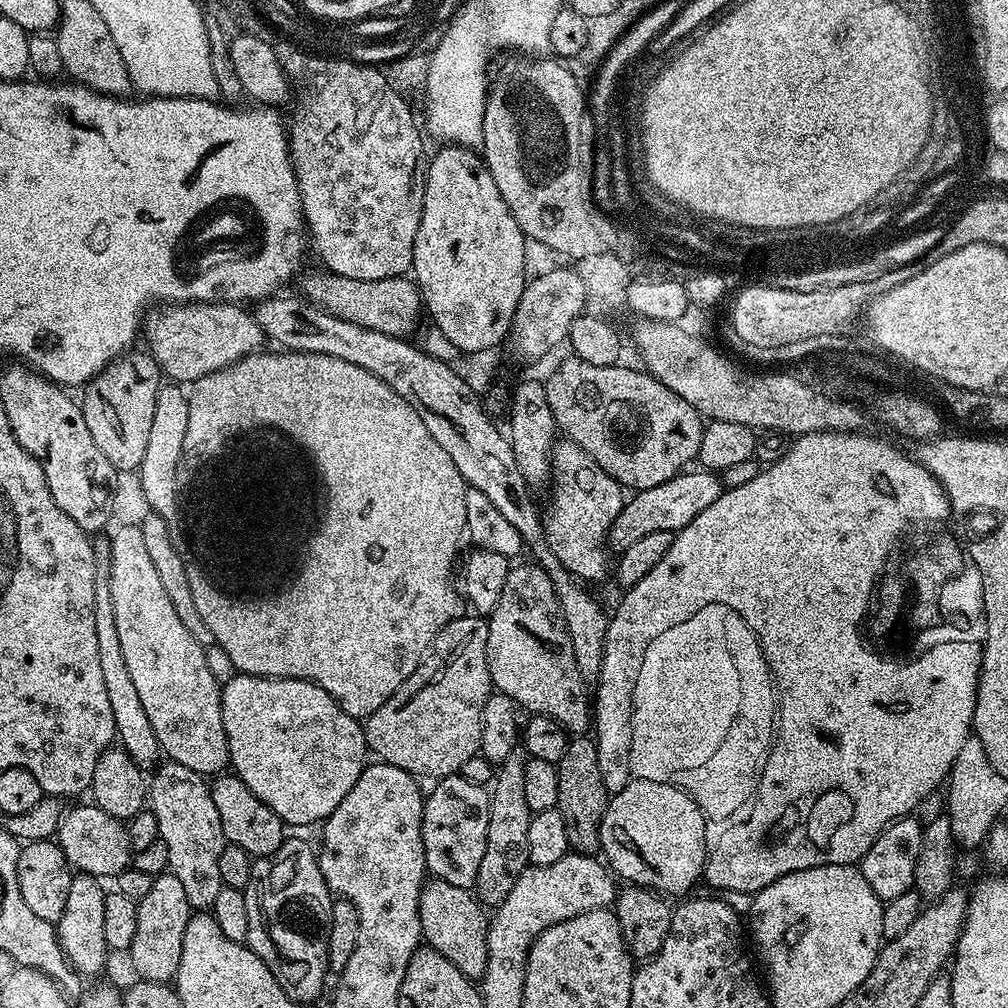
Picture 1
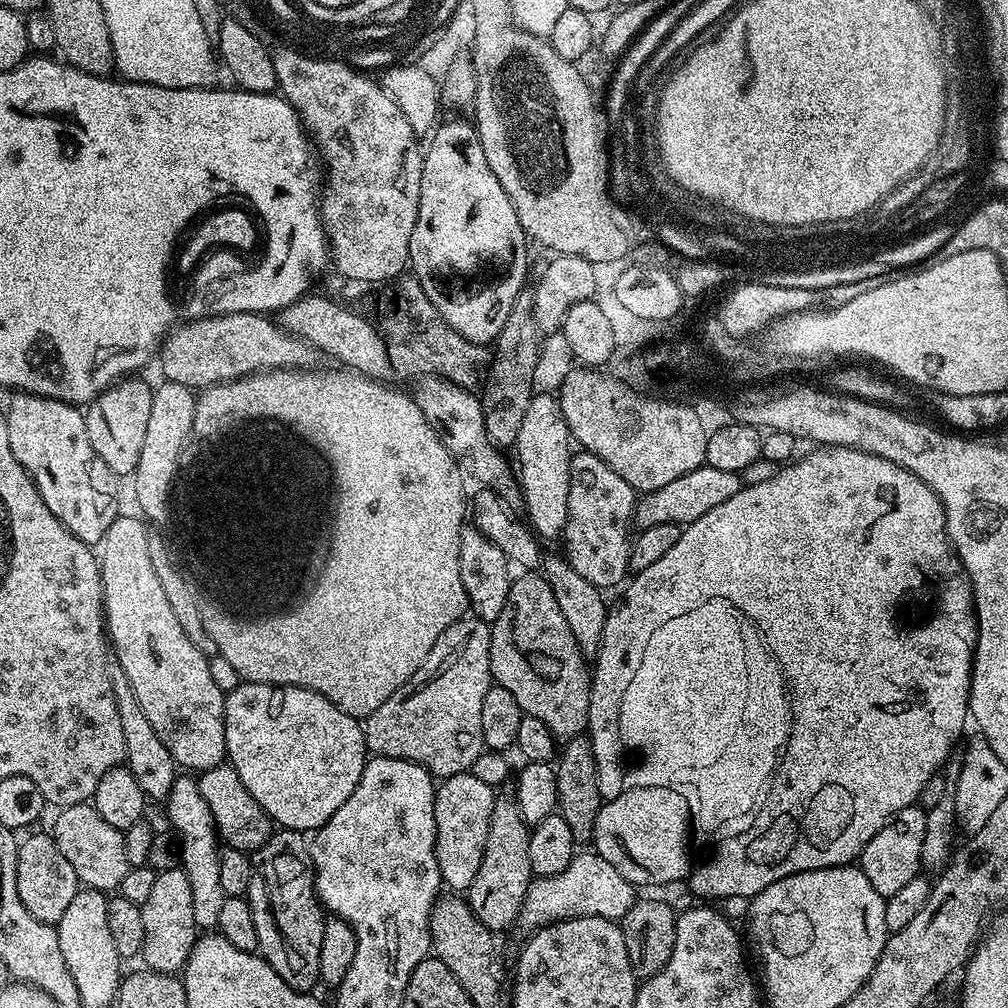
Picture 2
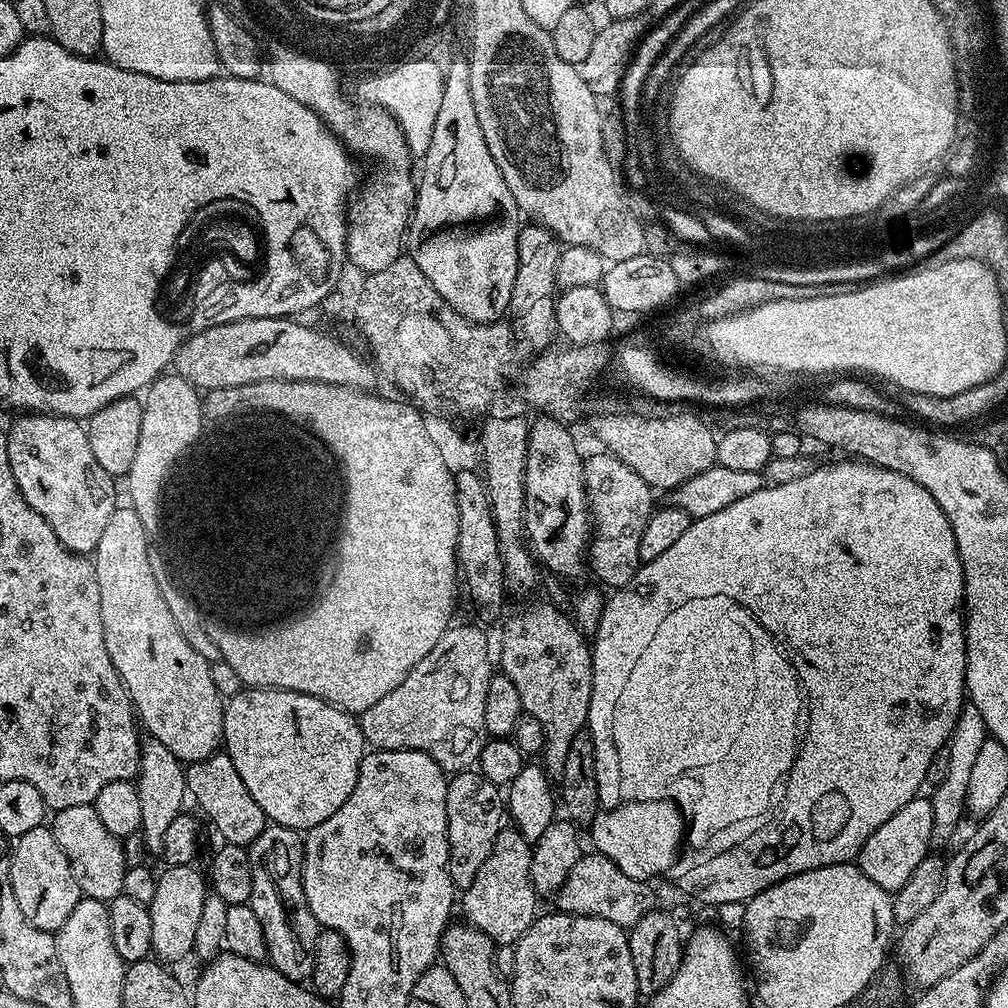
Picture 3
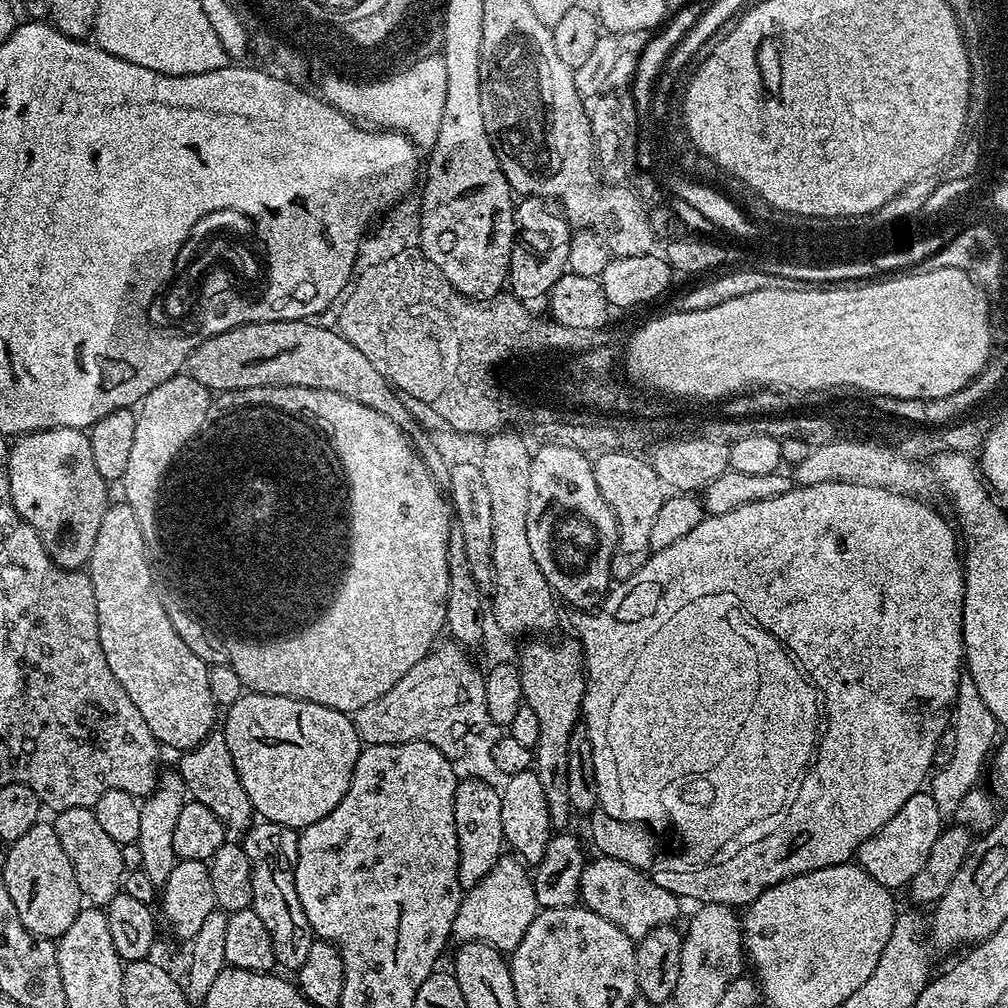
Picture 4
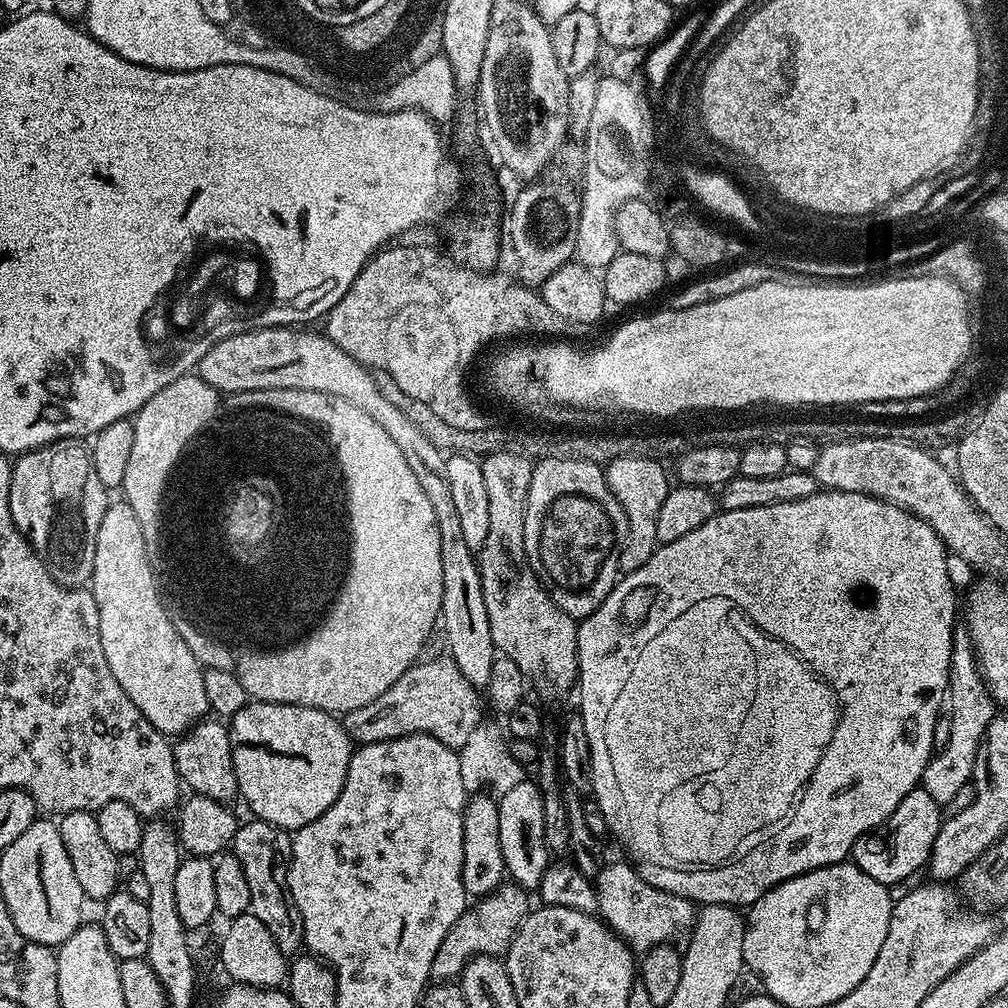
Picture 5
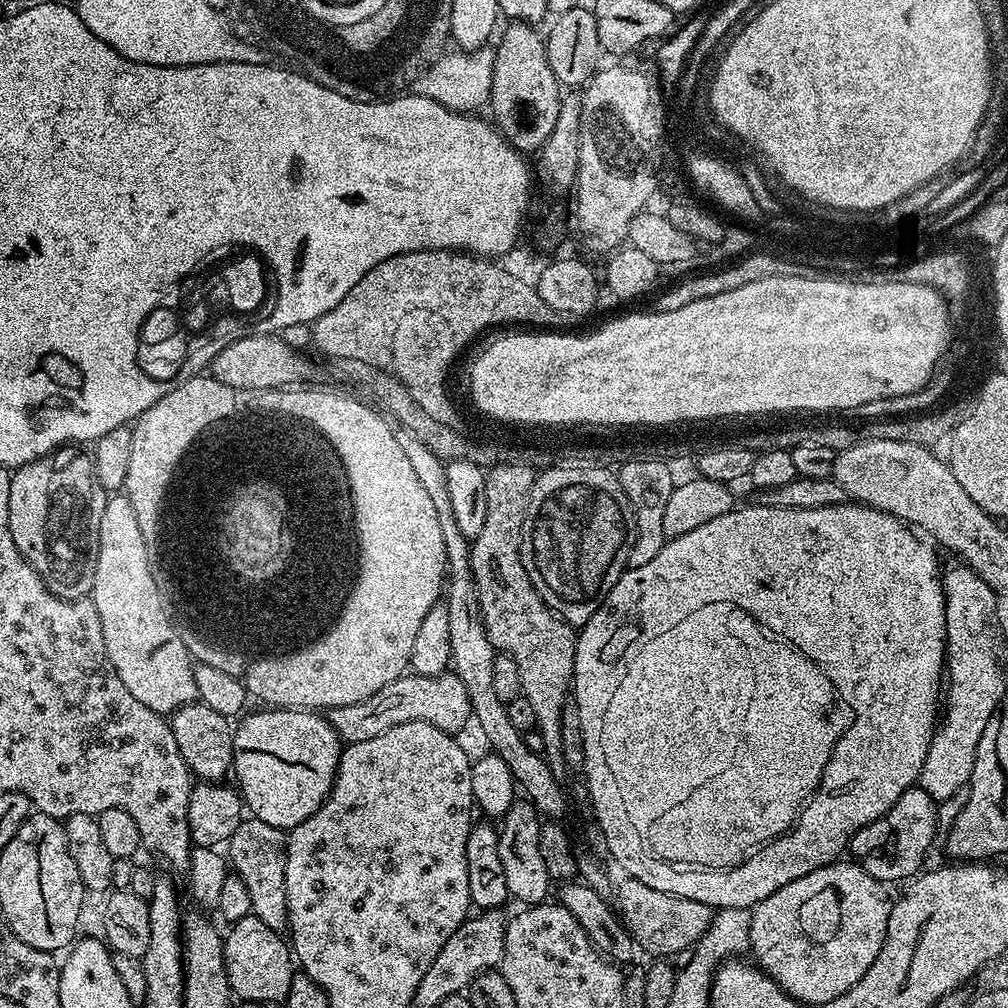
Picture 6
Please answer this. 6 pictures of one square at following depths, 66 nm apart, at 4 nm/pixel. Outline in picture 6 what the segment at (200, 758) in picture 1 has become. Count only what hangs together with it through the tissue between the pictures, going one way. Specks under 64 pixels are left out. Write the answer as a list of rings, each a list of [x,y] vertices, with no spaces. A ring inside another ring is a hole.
[[[126,494],[108,496],[102,510],[102,523],[98,526],[98,566],[94,570],[94,586],[90,593],[92,605],[98,610],[102,622],[102,638],[106,642],[106,654],[122,678],[122,686],[134,694],[142,706],[161,714],[171,714],[180,707],[193,703],[197,699],[194,686],[194,659],[183,644],[178,628],[175,628],[173,617],[166,614],[159,600],[158,586],[148,561],[148,547],[142,538],[142,529],[138,527],[138,518],[130,498]]]

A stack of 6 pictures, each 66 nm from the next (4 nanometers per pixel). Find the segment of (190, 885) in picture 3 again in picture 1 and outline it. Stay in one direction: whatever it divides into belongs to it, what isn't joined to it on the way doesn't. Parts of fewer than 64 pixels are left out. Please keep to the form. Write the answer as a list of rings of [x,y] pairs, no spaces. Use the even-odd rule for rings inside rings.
[[[161,874],[153,879],[146,898],[139,900],[136,909],[138,931],[134,934],[130,953],[132,968],[137,972],[135,975],[141,980],[153,980],[159,984],[171,981],[178,970],[178,962],[182,962],[183,939],[194,914],[186,898],[185,887],[175,876]]]

